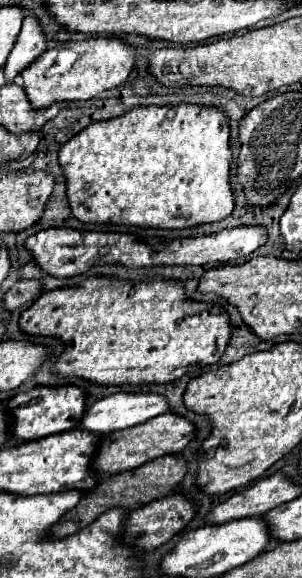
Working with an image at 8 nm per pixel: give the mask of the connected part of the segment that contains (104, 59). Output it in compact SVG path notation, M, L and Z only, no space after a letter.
M90 38L82 42L76 64L66 74L48 80L46 70L53 65L54 61L50 60L55 60L57 52L56 50L56 55L53 56L50 54L48 56L44 52L36 62L32 62L32 66L28 66L28 70L21 73L26 96L34 110L48 108L50 104L56 104L56 102L86 102L104 90L120 86L128 78L134 66L134 48L128 46L126 42L116 40L116 38L112 40L110 38Z

